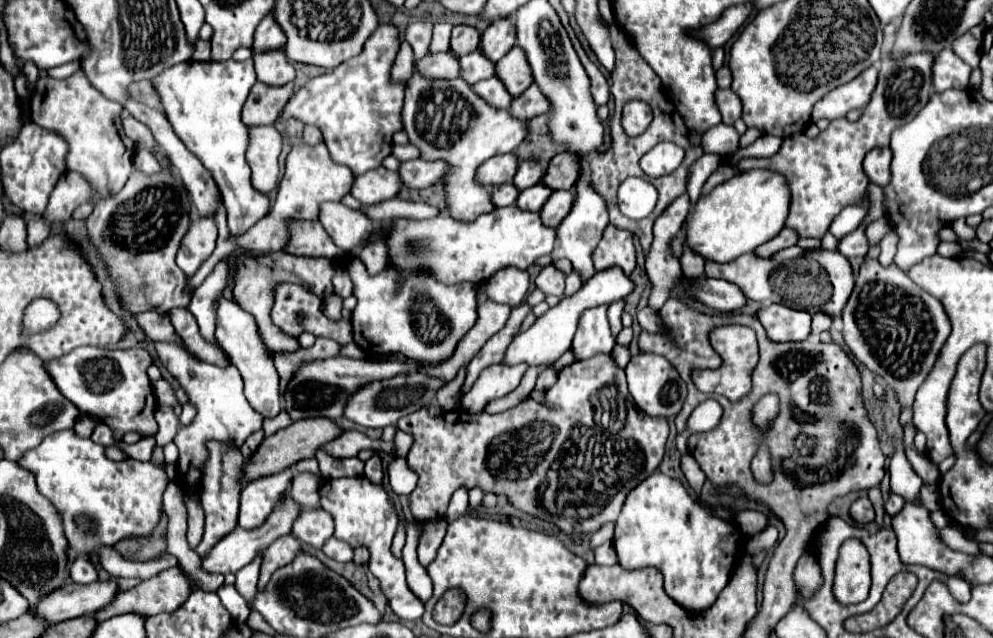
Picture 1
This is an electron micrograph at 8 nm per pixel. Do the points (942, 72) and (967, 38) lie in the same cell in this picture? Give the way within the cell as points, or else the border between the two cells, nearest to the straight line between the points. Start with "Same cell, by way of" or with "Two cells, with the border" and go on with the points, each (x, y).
Two cells, with the border (952, 47), (953, 52), (955, 52), (957, 56), (960, 56), (967, 64), (969, 64), (969, 66), (971, 66), (972, 69)

